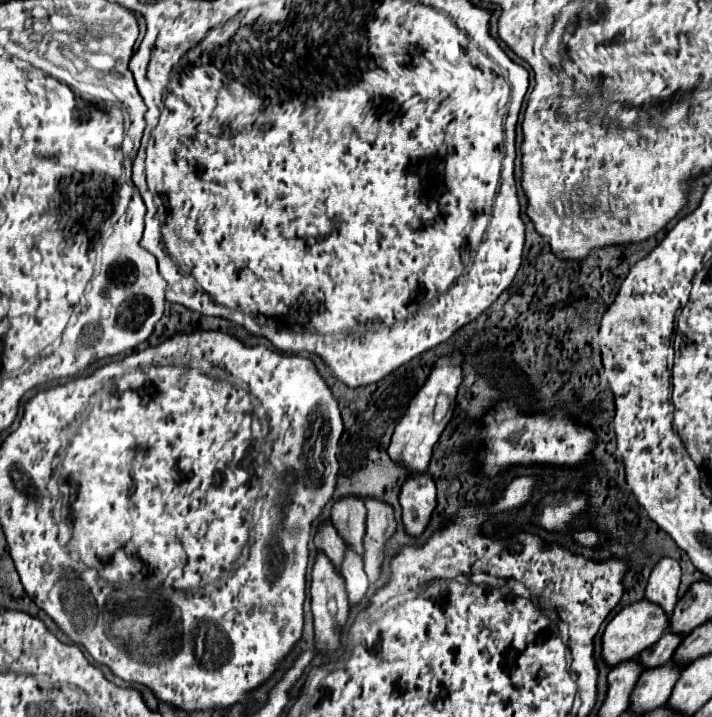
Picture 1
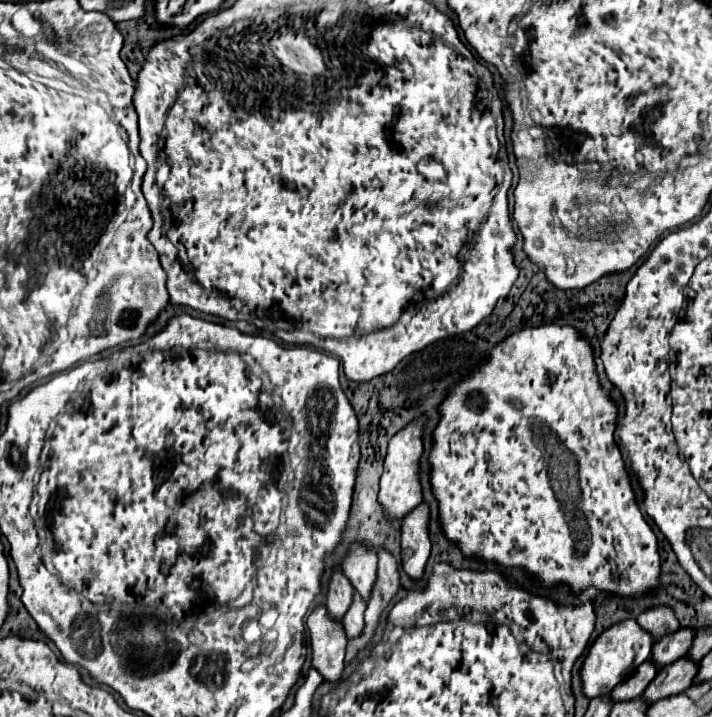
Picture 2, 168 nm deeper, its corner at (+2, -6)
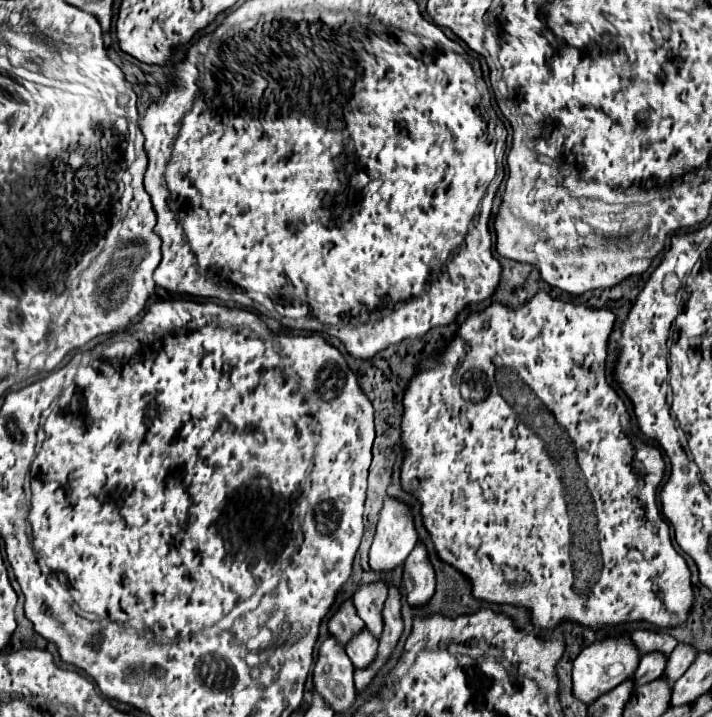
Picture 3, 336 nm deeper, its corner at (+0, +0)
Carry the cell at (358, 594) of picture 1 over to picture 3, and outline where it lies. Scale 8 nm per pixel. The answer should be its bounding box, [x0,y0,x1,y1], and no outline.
[346,629,378,669]

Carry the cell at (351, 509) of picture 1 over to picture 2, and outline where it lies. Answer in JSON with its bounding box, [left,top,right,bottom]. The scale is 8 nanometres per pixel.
[342,543,376,599]

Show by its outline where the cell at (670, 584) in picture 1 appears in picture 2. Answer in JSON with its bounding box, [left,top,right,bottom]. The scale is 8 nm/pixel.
[636,605,680,639]

